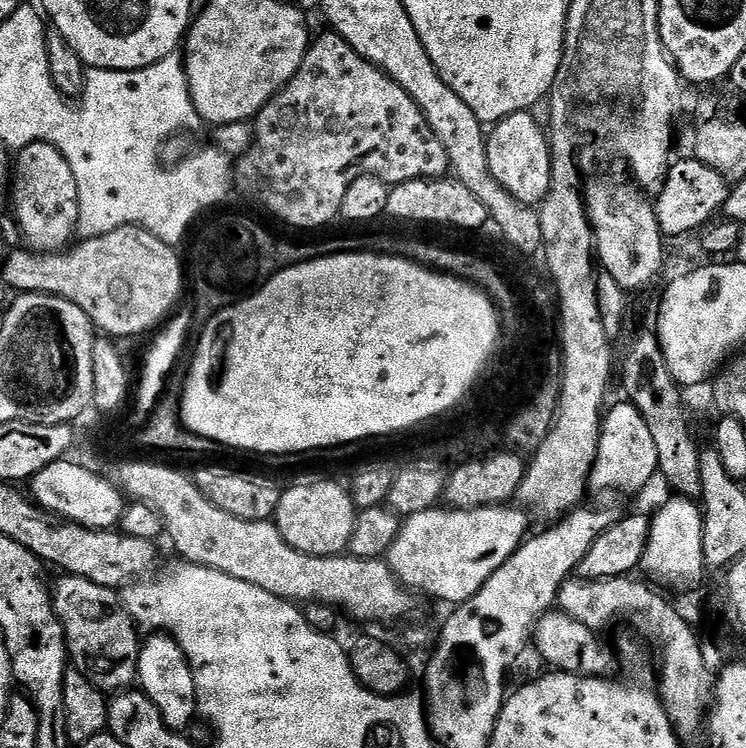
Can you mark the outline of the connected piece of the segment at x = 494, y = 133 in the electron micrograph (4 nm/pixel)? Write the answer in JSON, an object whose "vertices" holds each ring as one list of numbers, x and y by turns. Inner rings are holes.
{"vertices":[[531,111,515,112,491,125,487,133,490,174,498,178,500,185,518,202,539,205,552,185,552,149,545,129,532,117]]}

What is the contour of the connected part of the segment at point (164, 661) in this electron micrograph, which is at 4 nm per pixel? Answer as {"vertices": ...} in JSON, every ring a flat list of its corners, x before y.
{"vertices":[[153,633,141,645,137,683,158,707,163,724,172,731,185,731,193,718,197,717,196,687,192,668,185,658,184,651,176,640,167,633]]}

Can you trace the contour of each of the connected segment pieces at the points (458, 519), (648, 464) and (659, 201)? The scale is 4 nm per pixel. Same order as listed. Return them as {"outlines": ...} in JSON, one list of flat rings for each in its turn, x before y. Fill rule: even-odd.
{"outlines":[[[488,504,485,508,443,507,422,510,407,517,387,550,386,563,405,588,417,593,425,592,436,600,445,600,448,606,455,606,478,594,478,590,487,582,490,574,494,574,498,566,505,564,516,553,529,535,530,516,523,507,508,508,512,506,504,504]],[[627,402,616,404,613,408,611,405,602,417,600,441,588,476,588,488,600,492,596,494,640,492,652,479,657,479,659,471,658,446,654,446,643,412]],[[695,158,687,159,677,159,669,167,668,175,665,176,663,184,659,185,655,193,657,196,654,196,658,226,668,238,703,229,723,209,730,191,729,181,724,180,718,170,710,170,710,166,698,162]]]}

